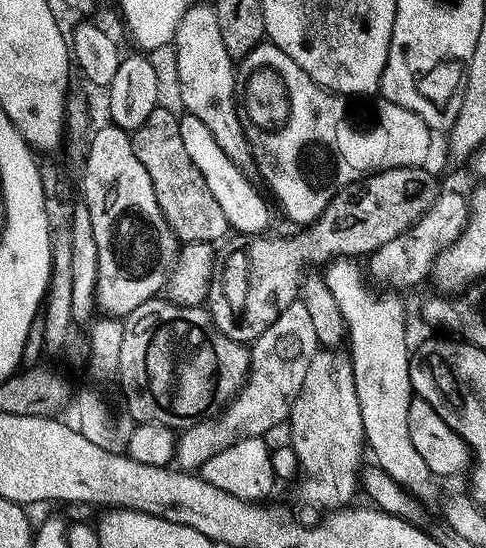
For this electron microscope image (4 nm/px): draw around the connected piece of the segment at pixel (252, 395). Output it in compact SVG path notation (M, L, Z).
M297 298L249 345L250 368L234 399L217 414L195 420L177 437L173 463L183 472L194 472L201 469L212 454L232 446L236 441L253 436L262 438L277 424L285 425L290 419L296 394L300 394L300 386L304 386L308 365L319 350L312 318L304 302Z

